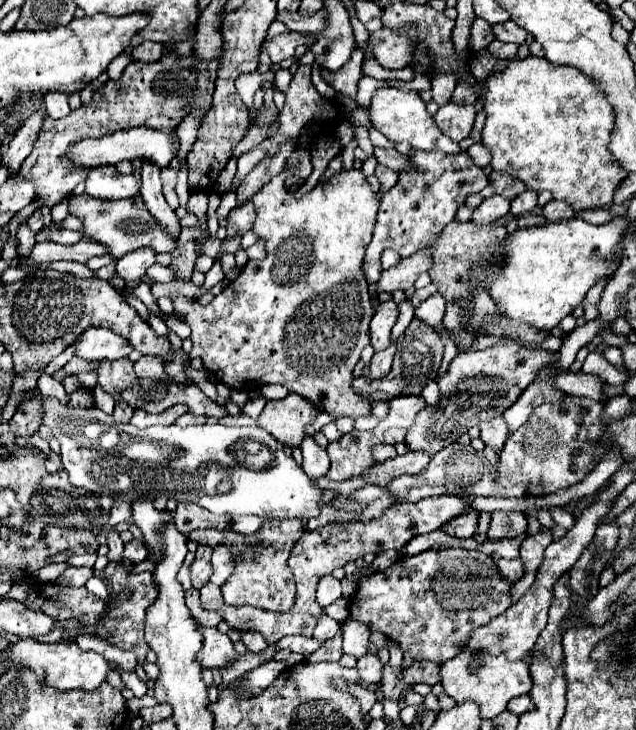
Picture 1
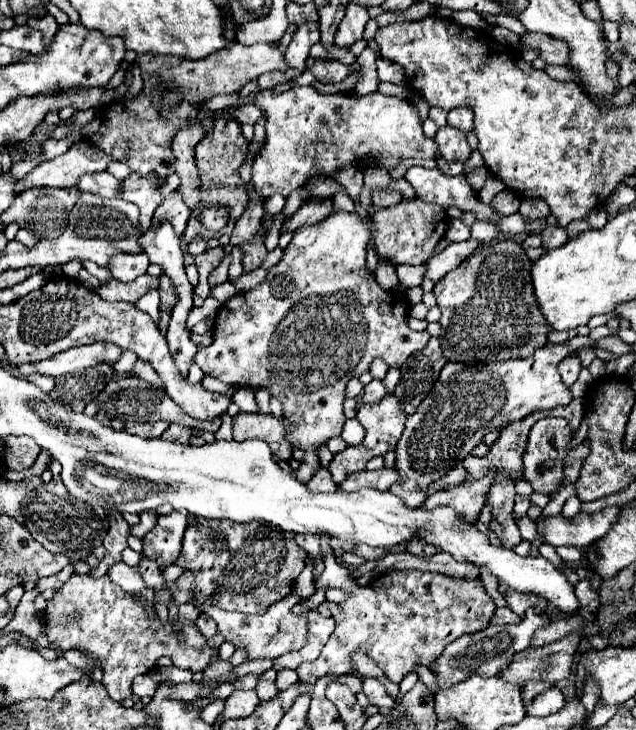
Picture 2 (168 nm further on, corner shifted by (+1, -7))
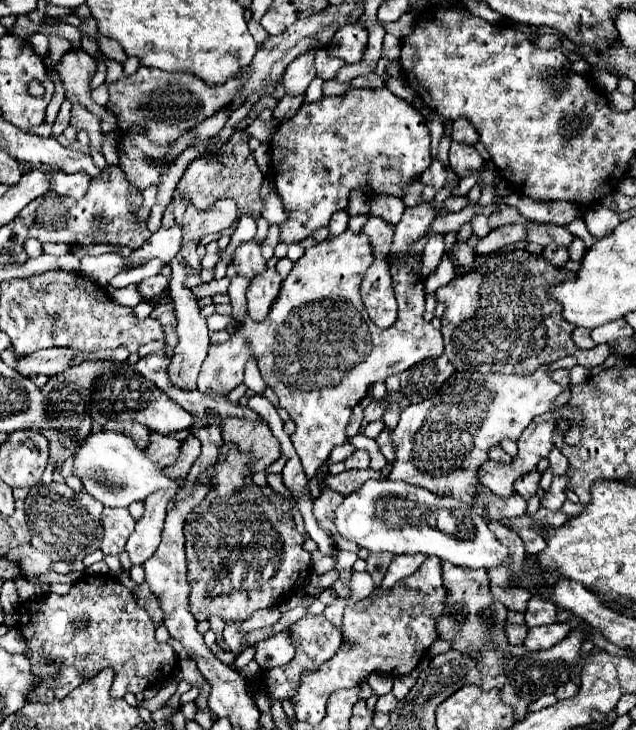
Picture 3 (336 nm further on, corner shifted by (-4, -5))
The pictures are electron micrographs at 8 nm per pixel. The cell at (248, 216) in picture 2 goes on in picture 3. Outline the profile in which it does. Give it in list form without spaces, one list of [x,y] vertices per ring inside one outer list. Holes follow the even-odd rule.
[[[251,240],[251,242],[245,242],[241,244],[237,250],[235,250],[235,272],[247,280],[255,278],[255,274],[259,274],[259,270],[263,270],[265,266],[265,258],[261,256],[261,250],[259,246]]]

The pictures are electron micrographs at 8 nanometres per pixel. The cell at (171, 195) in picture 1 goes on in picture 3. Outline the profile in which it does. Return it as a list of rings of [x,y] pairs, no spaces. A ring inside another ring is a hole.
[[[179,226],[159,228],[159,232],[151,234],[151,238],[139,250],[133,250],[133,254],[129,258],[131,258],[131,262],[143,262],[143,264],[147,264],[153,258],[159,258],[167,264],[167,262],[171,262],[171,258],[177,256],[177,252],[181,248],[181,236],[183,236],[183,232]]]

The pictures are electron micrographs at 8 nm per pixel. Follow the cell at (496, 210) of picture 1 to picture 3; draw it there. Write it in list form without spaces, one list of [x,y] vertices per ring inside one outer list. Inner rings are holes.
[[[477,214],[471,218],[471,228],[473,228],[473,234],[483,238],[489,234],[489,226],[487,226],[487,218],[483,214]]]

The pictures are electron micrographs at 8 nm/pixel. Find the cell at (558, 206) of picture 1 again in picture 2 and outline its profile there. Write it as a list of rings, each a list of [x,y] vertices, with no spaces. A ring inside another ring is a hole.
[[[554,224],[554,226],[546,226],[542,230],[542,248],[544,250],[552,250],[552,248],[558,248],[560,244],[564,244],[568,240],[568,232],[566,228]]]

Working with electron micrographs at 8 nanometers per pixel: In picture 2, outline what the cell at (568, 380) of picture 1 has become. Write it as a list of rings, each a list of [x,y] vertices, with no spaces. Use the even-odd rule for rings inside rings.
[[[577,335],[566,344],[548,342],[528,358],[510,358],[506,362],[478,366],[448,362],[430,394],[418,406],[418,412],[406,420],[406,428],[396,446],[396,468],[400,480],[390,486],[390,492],[400,496],[404,504],[420,506],[426,500],[426,486],[464,460],[488,432],[500,430],[534,410],[570,404],[574,396],[558,376],[558,362],[590,343],[589,337]],[[462,422],[464,434],[452,434]]]

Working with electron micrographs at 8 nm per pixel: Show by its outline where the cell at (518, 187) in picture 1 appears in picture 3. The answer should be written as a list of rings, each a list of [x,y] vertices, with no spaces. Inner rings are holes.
[[[499,204],[497,212],[493,212],[489,216],[489,224],[491,224],[491,230],[493,230],[493,228],[505,226],[505,224],[515,224],[519,218],[521,218],[521,214],[517,212],[517,208],[507,206],[507,204]]]

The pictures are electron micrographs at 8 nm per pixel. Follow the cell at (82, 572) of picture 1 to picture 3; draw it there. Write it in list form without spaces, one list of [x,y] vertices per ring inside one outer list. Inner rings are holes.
[[[87,574],[79,578],[65,596],[49,592],[21,602],[17,616],[15,628],[27,644],[25,654],[31,662],[31,674],[35,676],[35,688],[27,696],[27,702],[49,704],[61,700],[103,668],[115,670],[111,696],[123,698],[127,692],[143,692],[147,686],[162,683],[164,677],[171,675],[160,674],[159,670],[163,672],[166,668],[166,673],[172,673],[176,669],[173,648],[155,640],[155,626],[149,626],[149,614],[137,606],[133,594],[119,580],[113,580],[113,576]],[[79,616],[91,620],[85,630],[75,626],[75,618]]]

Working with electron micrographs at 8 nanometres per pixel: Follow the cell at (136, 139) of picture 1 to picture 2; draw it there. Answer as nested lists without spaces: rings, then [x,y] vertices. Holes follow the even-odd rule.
[[[80,140],[74,142],[70,150],[64,152],[62,156],[42,162],[30,174],[18,180],[14,192],[22,192],[24,188],[34,188],[34,186],[70,188],[78,184],[78,176],[82,176],[84,172],[102,172],[108,168],[110,162],[114,162],[114,158],[108,152],[102,152],[98,146]]]

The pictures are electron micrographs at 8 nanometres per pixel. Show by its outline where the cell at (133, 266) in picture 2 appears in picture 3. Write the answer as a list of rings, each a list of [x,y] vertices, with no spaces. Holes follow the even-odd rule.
[[[103,254],[103,256],[85,256],[81,260],[79,272],[87,278],[91,278],[93,282],[97,282],[99,286],[107,286],[109,280],[123,272],[123,256],[119,254]]]

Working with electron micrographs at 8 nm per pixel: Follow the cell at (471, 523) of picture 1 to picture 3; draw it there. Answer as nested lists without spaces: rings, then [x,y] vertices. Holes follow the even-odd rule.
[[[423,554],[395,556],[393,562],[391,562],[389,568],[387,568],[387,574],[385,574],[385,578],[383,578],[381,588],[383,588],[383,590],[389,590],[397,580],[401,580],[401,578],[405,578],[405,576],[411,576],[411,574],[423,564],[425,558],[427,558],[427,556],[423,556]]]

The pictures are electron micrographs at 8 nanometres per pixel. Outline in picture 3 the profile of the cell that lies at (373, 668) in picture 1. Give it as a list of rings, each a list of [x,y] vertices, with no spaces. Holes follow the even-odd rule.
[[[385,694],[385,696],[381,696],[379,702],[375,704],[375,710],[389,714],[391,710],[395,710],[395,706],[397,706],[397,698],[395,698],[393,694]]]

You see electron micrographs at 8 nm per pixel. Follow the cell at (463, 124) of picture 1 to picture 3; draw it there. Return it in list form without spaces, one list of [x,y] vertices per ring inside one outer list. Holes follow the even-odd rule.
[[[453,142],[451,144],[451,152],[449,152],[449,164],[451,164],[451,170],[459,178],[467,178],[467,176],[479,172],[483,168],[485,160],[479,156],[475,146]]]

